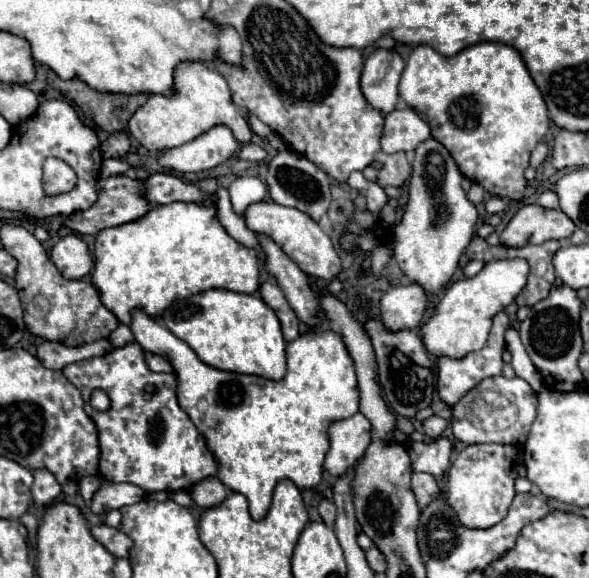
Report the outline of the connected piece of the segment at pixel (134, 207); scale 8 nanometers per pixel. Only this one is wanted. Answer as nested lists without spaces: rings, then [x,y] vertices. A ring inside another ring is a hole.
[[[115,175],[115,177],[99,179],[97,191],[99,191],[99,199],[93,207],[89,207],[87,211],[77,211],[77,213],[67,217],[65,225],[71,231],[81,233],[81,235],[97,235],[105,227],[115,227],[121,223],[135,221],[151,209],[151,205],[147,203],[147,199],[143,195],[143,181],[141,179],[129,179],[127,175]]]

